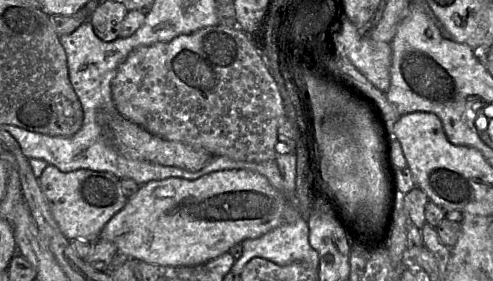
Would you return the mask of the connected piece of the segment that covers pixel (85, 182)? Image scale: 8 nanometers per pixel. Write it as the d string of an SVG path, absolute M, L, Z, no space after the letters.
M48 164L39 177L40 189L62 234L69 240L95 241L105 224L126 204L120 179L109 172L79 169L62 172Z

